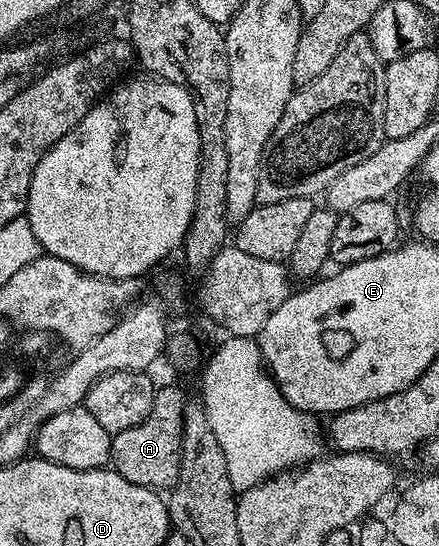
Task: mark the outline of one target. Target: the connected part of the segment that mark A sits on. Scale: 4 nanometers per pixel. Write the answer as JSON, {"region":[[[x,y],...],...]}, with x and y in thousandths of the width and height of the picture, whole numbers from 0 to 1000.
{"region":[[[387,703],[380,711],[362,709],[351,720],[346,751],[337,751],[337,766],[328,766],[323,777],[301,780],[301,788],[257,793],[251,810],[251,850],[260,863],[292,875],[292,883],[310,890],[353,897],[394,894],[410,868],[419,751],[426,738],[428,727],[401,705]]]}

